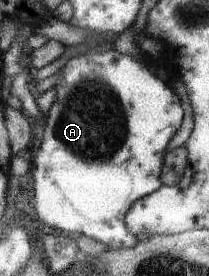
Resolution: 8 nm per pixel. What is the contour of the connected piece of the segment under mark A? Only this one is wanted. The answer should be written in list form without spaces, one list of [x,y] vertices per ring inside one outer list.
[[[111,45],[93,46],[91,48],[78,51],[77,54],[64,64],[58,64],[61,73],[57,79],[57,101],[56,105],[47,115],[48,126],[46,127],[43,143],[38,152],[33,165],[34,188],[36,192],[36,215],[41,219],[41,223],[51,225],[51,229],[55,229],[57,233],[69,236],[88,236],[96,241],[105,243],[113,250],[123,249],[123,247],[137,247],[139,237],[135,235],[135,231],[131,231],[131,227],[127,225],[127,217],[136,202],[147,198],[149,195],[156,193],[165,186],[161,175],[163,175],[163,167],[165,164],[165,155],[169,152],[169,145],[173,141],[173,137],[179,133],[179,129],[183,127],[185,121],[185,107],[181,103],[179,95],[176,91],[161,77],[158,77],[156,71],[151,69],[152,60],[147,60],[144,56],[141,60],[135,59],[131,55],[125,55],[114,49]]]

